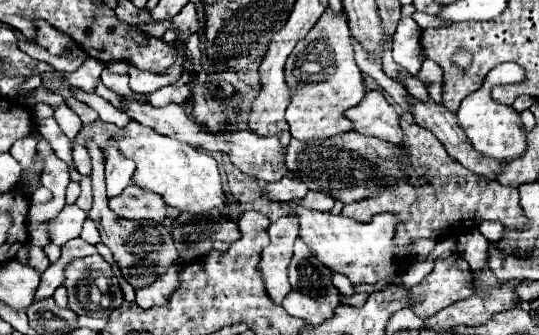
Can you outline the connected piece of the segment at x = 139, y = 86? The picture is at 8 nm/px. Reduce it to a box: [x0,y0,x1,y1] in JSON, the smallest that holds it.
[129,54,183,92]

